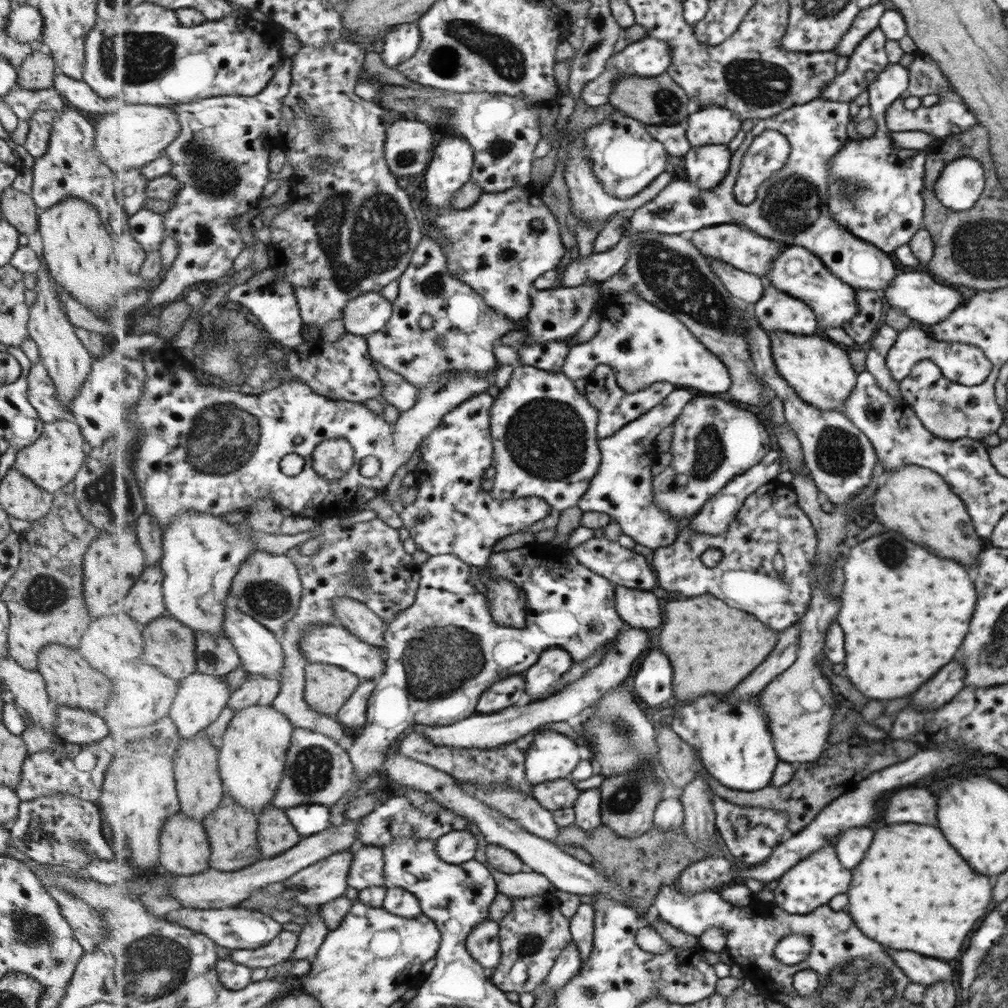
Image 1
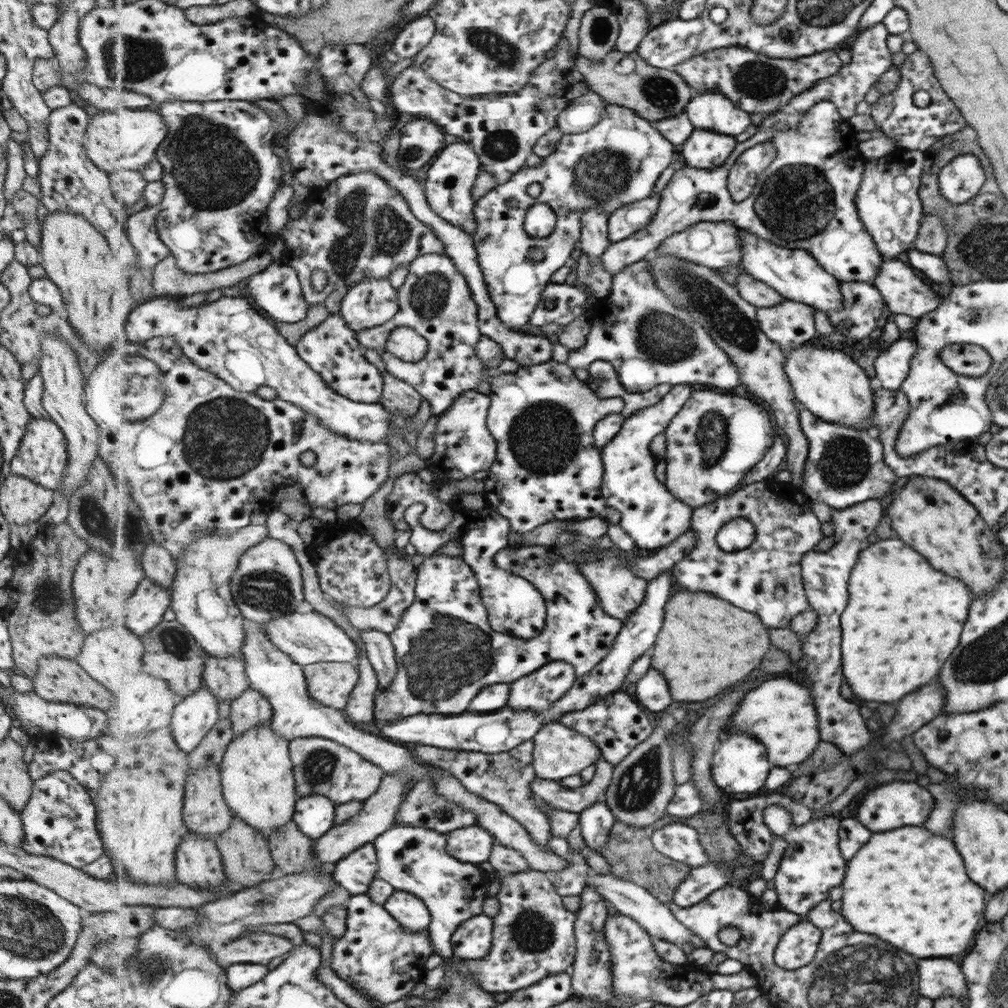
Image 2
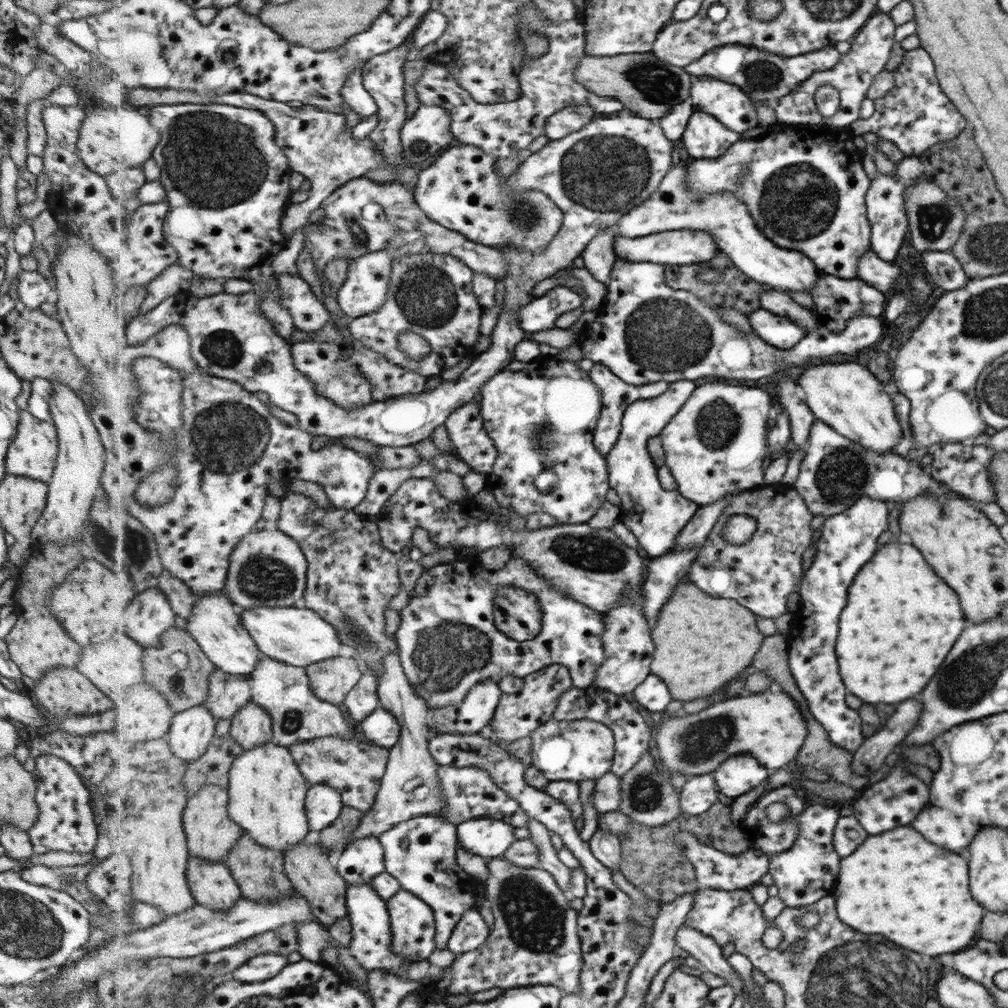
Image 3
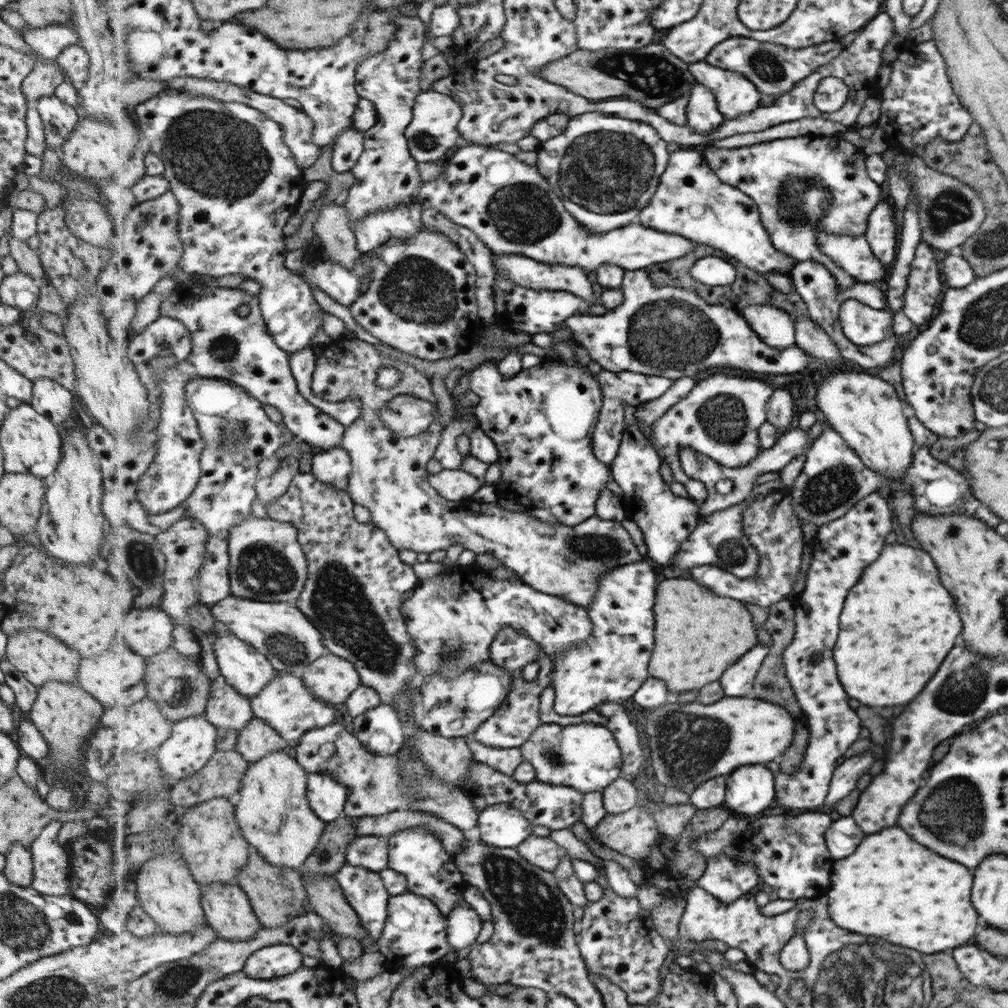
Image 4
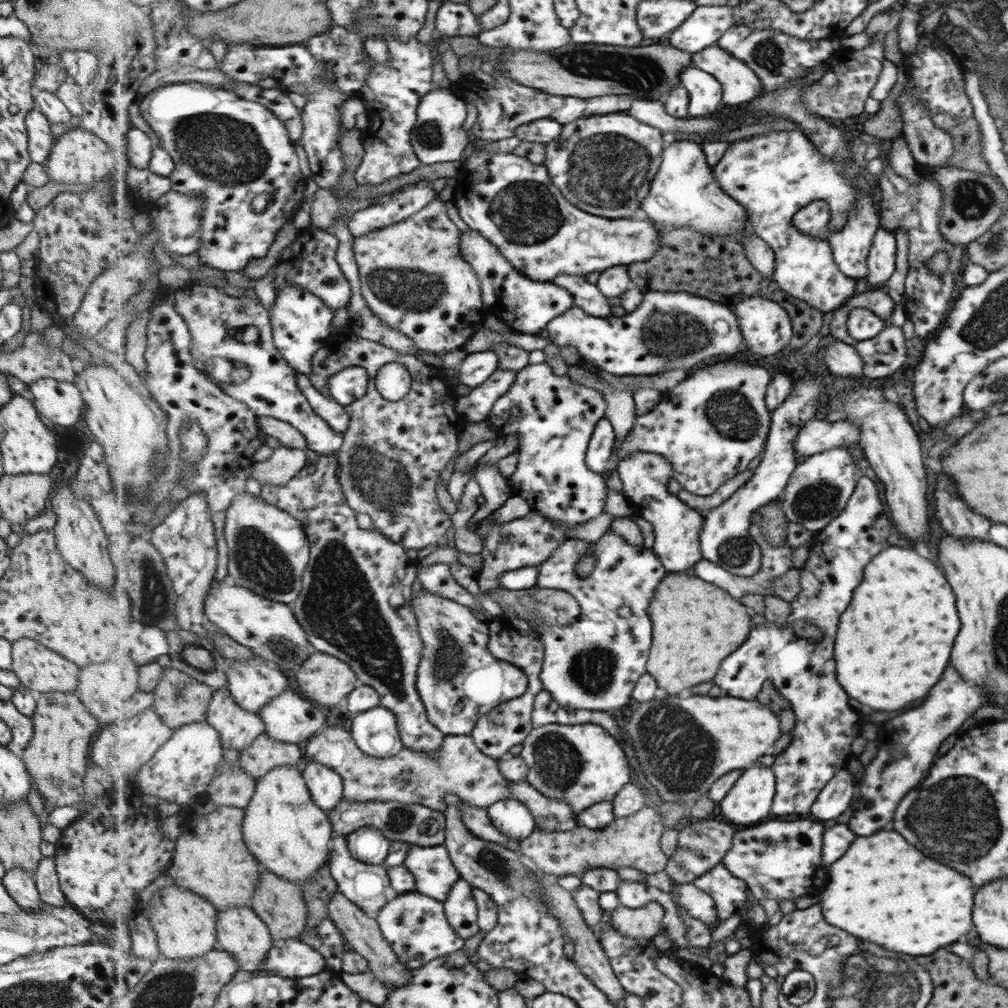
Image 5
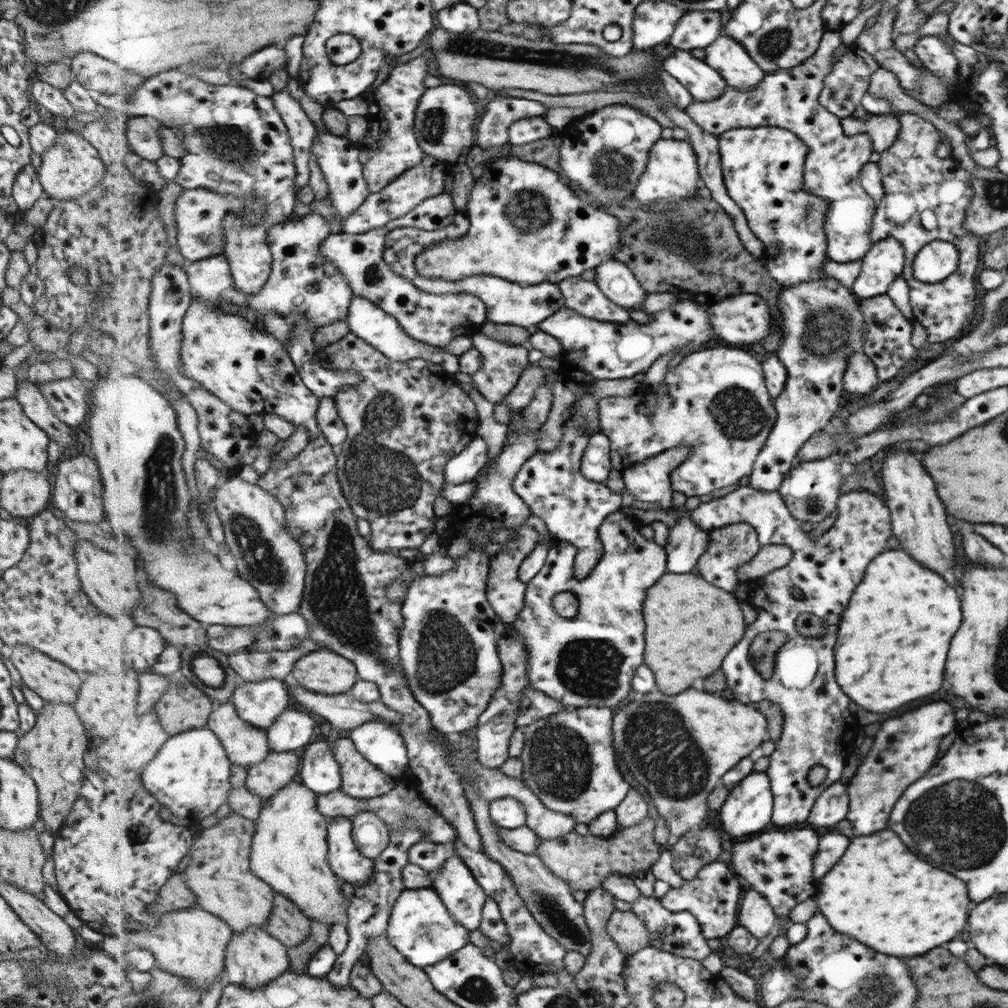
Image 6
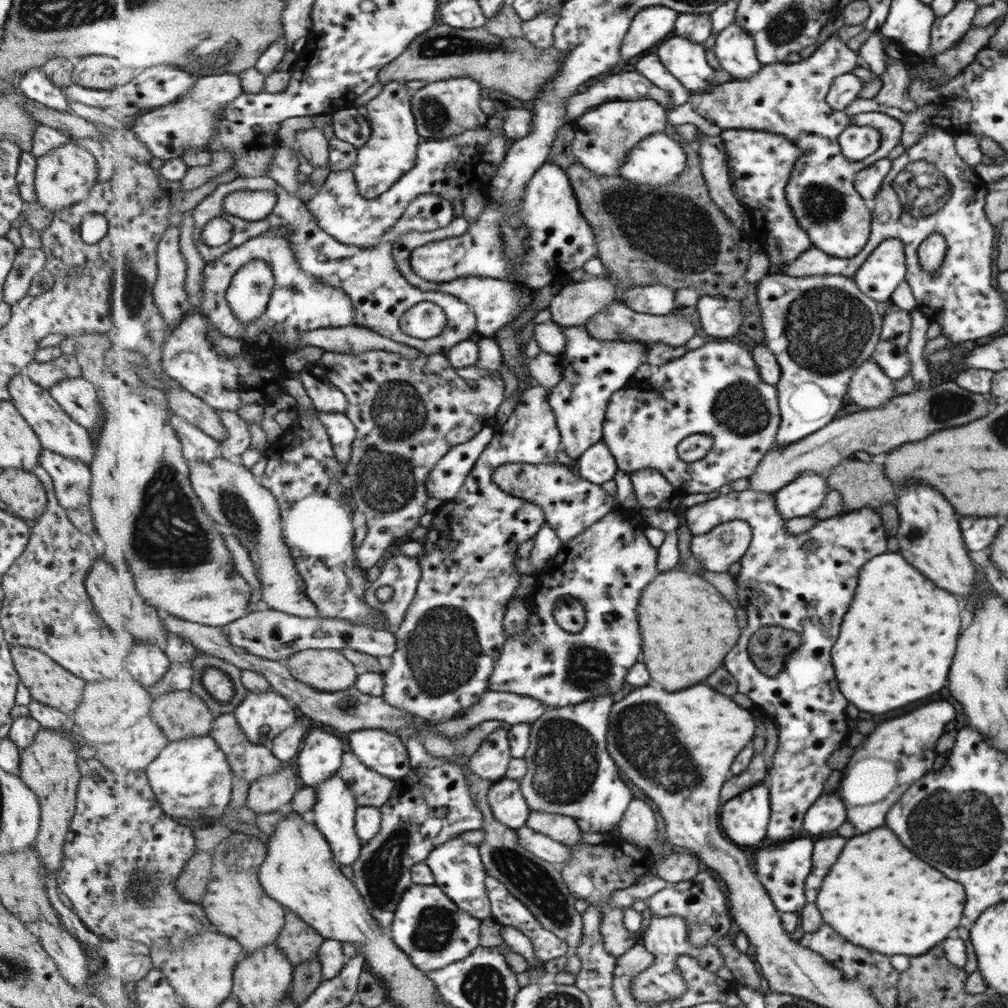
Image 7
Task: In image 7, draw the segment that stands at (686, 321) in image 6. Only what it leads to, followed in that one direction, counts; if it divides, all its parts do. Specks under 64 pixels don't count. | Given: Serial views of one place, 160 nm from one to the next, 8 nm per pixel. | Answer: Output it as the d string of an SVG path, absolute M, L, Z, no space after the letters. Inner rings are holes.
M587 325L563 327L563 334L567 337L567 350L560 358L563 380L549 397L562 433L564 452L571 459L578 460L593 444L603 441L610 398L629 386L639 366L644 364L647 346L635 341L599 340L587 330Z

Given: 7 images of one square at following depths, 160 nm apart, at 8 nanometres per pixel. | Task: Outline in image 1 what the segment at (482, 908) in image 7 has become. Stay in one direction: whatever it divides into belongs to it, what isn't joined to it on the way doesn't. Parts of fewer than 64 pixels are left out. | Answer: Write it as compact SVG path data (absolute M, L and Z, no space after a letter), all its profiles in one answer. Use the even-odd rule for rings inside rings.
M488 919L479 924L468 938L467 948L471 956L474 956L489 972L495 971L502 962L500 927L499 922Z

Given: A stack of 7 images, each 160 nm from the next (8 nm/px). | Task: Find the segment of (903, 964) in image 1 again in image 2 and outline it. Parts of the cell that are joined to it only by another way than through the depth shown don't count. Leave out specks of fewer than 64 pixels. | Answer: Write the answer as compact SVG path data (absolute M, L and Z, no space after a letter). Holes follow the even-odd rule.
M931 958L931 960L917 960L919 972L918 989L921 995L931 1000L952 996L966 997L966 982L955 962L945 958Z

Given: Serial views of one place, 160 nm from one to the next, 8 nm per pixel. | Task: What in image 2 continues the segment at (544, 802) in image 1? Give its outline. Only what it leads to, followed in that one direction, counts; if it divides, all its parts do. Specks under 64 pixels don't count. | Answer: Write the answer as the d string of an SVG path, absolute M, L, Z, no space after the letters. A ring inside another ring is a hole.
M603 756L595 763L593 780L579 788L569 790L561 781L535 778L531 784L534 796L555 809L581 814L589 810L593 804L605 800L605 792L613 784L615 768Z

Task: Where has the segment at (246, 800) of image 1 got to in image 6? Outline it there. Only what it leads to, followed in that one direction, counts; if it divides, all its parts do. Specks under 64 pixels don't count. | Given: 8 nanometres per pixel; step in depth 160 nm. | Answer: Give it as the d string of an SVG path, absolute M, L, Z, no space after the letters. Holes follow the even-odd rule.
M297 779L287 784L283 790L279 790L277 796L267 799L261 810L261 818L256 822L257 832L255 832L250 859L254 873L266 880L275 892L289 897L291 902L295 906L299 906L301 912L311 920L329 923L333 928L340 923L339 920L342 916L346 916L346 923L348 923L350 901L346 900L346 896L343 894L343 882L330 865L328 832L331 820L319 812L317 796L313 790Z

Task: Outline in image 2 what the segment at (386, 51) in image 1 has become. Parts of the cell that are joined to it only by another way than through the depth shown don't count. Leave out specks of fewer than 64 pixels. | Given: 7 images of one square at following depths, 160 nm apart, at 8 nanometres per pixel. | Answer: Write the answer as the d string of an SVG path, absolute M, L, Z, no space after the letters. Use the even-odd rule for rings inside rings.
M423 14L405 24L392 42L391 49L400 59L414 58L431 42L436 33L435 21Z

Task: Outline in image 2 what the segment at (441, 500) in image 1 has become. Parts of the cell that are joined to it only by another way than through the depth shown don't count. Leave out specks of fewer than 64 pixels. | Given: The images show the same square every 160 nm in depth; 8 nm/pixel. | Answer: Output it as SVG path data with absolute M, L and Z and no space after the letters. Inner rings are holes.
M476 389L465 391L439 417L434 432L434 453L427 459L426 468L437 476L439 486L448 486L476 472L490 469L498 454L498 442L488 428L488 412L492 403L490 395ZM461 502L454 504L455 518L446 529L440 531L428 530L419 523L418 517L424 510L422 503L409 506L405 510L405 516L403 516L405 522L409 524L410 537L408 542L415 548L416 553L425 556L433 555L452 540L460 542L464 548L464 559L474 569L478 583L482 585L482 601L486 604L489 612L491 626L497 632L515 638L527 640L535 638L545 628L547 618L547 607L543 593L526 578L497 568L495 560L499 551L509 547L507 538L512 530L510 520L489 504L485 508L479 508L479 510L465 507Z

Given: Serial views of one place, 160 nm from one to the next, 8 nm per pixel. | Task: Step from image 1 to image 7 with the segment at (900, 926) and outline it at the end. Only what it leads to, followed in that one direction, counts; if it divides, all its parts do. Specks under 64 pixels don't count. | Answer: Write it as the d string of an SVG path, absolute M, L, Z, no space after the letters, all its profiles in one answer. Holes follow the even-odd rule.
M875 828L867 834L853 836L847 842L843 856L839 856L839 864L835 864L835 868L831 868L831 876L823 880L823 892L819 892L815 906L821 912L823 922L831 924L831 928L835 928L843 940L851 940L851 944L875 948L875 952L883 952L887 956L919 956L957 928L963 912L963 888L901 846L891 830Z

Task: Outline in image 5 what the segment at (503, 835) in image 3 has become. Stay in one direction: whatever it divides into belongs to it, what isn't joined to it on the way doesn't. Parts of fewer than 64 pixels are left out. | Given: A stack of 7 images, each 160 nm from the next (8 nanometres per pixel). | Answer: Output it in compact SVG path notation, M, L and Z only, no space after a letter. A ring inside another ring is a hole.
M515 798L501 800L488 808L488 814L497 829L509 839L523 841L537 831L537 820L530 809Z

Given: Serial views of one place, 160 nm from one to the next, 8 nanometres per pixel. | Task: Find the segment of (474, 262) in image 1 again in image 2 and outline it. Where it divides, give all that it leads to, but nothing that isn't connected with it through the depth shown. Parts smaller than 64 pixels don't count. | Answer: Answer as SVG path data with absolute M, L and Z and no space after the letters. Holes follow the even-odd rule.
M607 104L602 112L602 119L590 130L584 133L564 134L557 150L551 156L544 158L541 166L522 168L509 182L500 184L484 198L476 202L474 213L478 228L474 232L474 243L479 254L479 264L484 274L485 283L491 293L491 299L497 306L498 316L501 322L517 332L525 324L530 323L535 310L542 300L542 293L551 284L555 271L563 268L571 261L573 248L579 248L582 239L582 212L590 206L603 206L608 215L622 206L636 203L654 194L654 188L659 177L665 173L673 158L675 158L676 146L667 140L666 136L656 127L656 123L638 115L630 108L621 108L617 105ZM539 184L540 195L533 198L529 196L529 186ZM534 204L548 204L555 210L558 216L556 229L551 236L535 240L526 231L526 214ZM539 248L544 258L540 261L529 259L529 250Z

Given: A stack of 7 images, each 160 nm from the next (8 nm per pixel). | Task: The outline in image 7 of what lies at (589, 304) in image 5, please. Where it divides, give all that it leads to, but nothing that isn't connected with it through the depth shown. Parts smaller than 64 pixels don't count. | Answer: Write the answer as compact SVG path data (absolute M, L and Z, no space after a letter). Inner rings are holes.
M619 301L609 304L597 316L591 316L587 330L599 340L624 340L646 344L647 351L651 344L655 344L656 342L663 342L663 344L673 347L683 346L695 336L695 326L693 326L693 322L691 322L688 314L683 316L683 314L676 312L668 316L659 316L637 313Z

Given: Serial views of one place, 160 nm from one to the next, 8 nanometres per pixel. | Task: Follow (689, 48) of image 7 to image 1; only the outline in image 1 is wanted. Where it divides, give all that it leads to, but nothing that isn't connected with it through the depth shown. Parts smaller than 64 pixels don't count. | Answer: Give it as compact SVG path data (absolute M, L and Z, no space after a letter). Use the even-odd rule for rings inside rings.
M728 144L693 146L684 156L687 177L701 190L715 188L730 174L732 156Z

